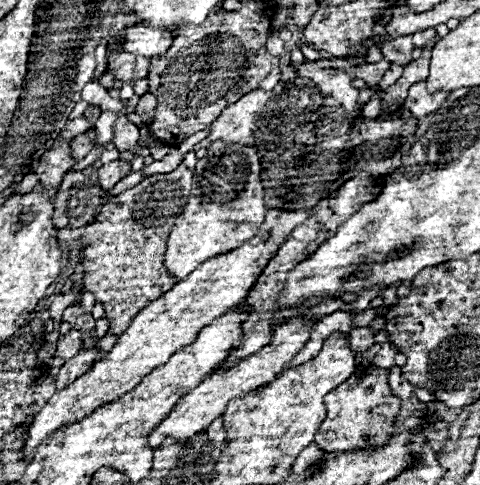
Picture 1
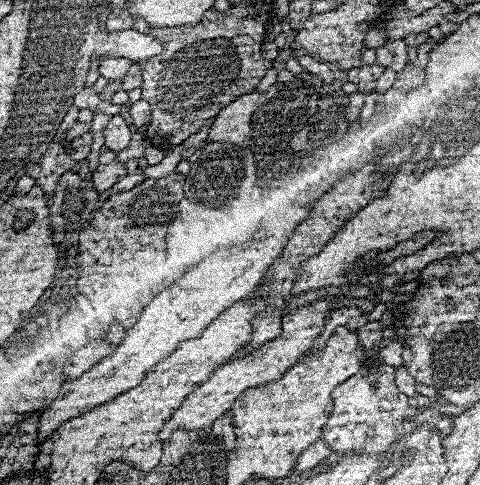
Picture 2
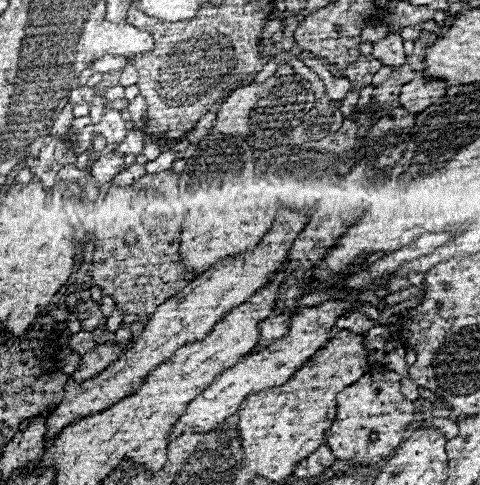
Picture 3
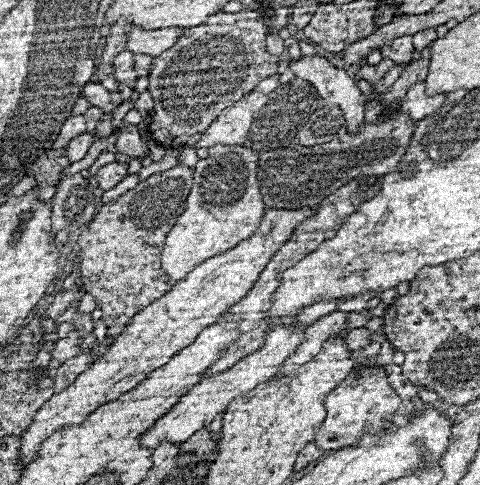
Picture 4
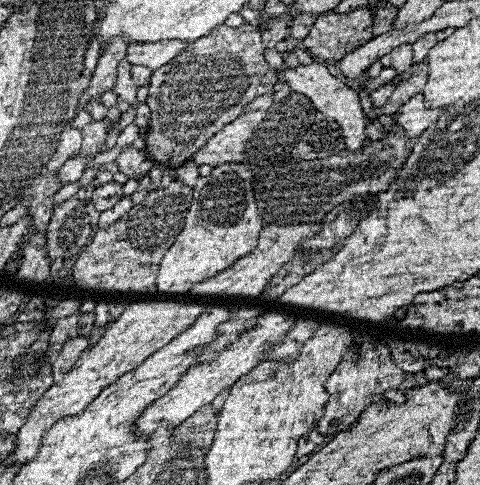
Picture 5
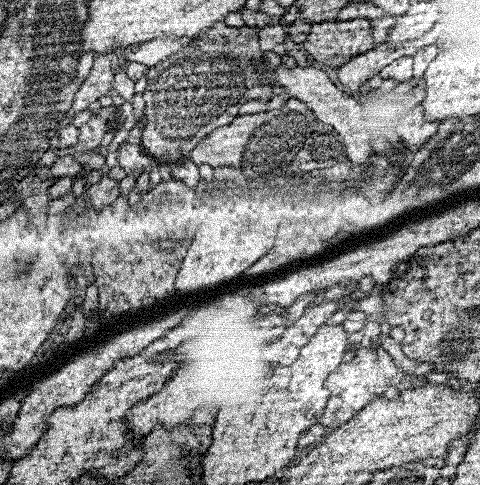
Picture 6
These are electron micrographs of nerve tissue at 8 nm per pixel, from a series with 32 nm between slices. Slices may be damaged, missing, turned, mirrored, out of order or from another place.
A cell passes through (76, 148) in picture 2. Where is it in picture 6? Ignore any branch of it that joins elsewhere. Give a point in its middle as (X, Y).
(67, 165)

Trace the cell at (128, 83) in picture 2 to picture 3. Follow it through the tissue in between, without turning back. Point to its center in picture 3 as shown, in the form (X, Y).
(129, 77)

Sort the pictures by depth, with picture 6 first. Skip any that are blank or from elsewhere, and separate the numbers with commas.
6, 5, 4, 1, 2, 3

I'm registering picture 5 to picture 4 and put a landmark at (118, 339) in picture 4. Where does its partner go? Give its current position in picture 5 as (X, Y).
(120, 319)

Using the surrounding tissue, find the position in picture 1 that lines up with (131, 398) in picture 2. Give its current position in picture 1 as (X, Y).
(125, 403)

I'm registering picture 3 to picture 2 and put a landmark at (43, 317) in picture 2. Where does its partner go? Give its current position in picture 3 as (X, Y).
(57, 311)

